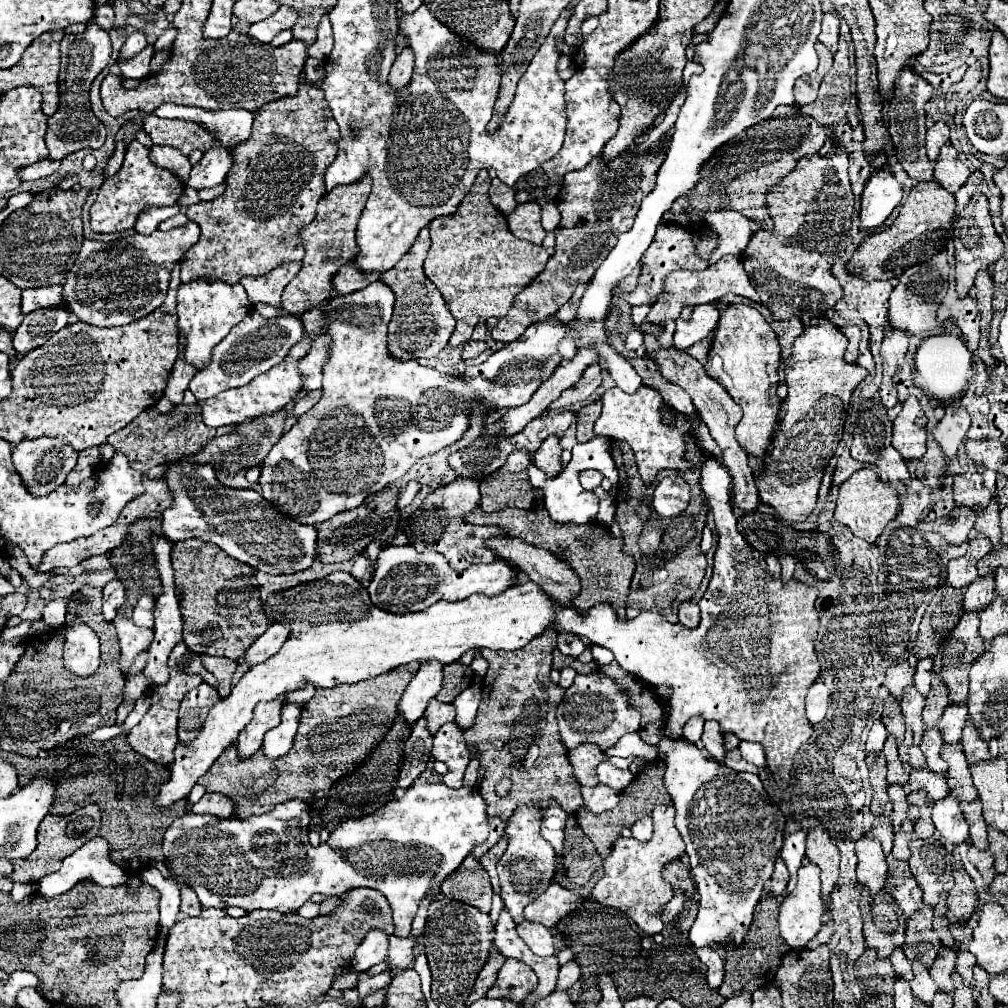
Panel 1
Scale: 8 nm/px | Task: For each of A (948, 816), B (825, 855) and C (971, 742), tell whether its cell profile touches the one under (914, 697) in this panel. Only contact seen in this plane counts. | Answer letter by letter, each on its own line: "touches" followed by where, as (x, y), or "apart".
A: apart
B: apart
C: apart

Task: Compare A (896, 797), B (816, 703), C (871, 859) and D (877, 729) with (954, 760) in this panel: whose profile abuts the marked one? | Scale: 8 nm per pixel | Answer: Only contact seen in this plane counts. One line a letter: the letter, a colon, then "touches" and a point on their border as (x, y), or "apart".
A: apart
B: apart
C: apart
D: apart

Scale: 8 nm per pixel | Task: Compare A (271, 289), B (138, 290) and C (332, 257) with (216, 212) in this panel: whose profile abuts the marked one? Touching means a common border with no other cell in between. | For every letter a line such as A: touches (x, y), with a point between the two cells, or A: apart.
A: touches (270, 270)
B: touches (196, 242)
C: touches (307, 225)

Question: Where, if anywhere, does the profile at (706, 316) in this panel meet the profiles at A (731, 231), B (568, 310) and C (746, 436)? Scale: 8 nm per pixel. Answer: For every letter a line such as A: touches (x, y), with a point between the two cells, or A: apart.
A: apart
B: apart
C: touches (719, 315)

